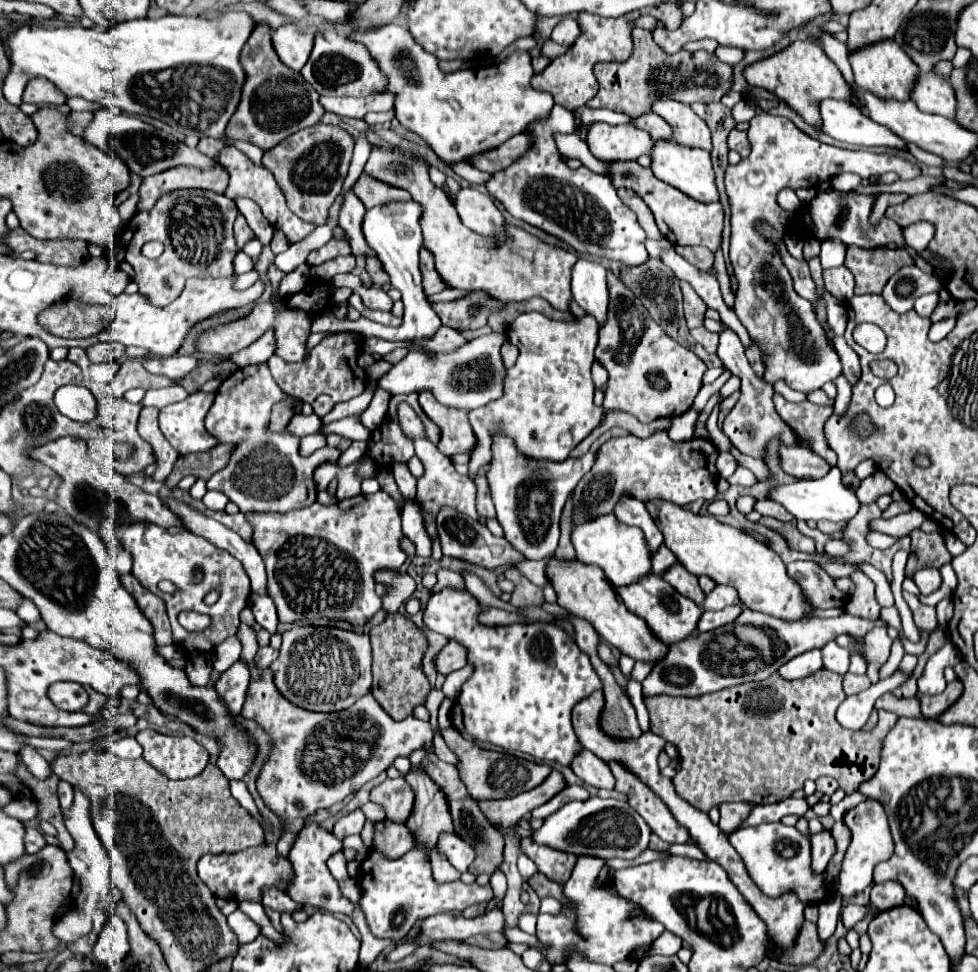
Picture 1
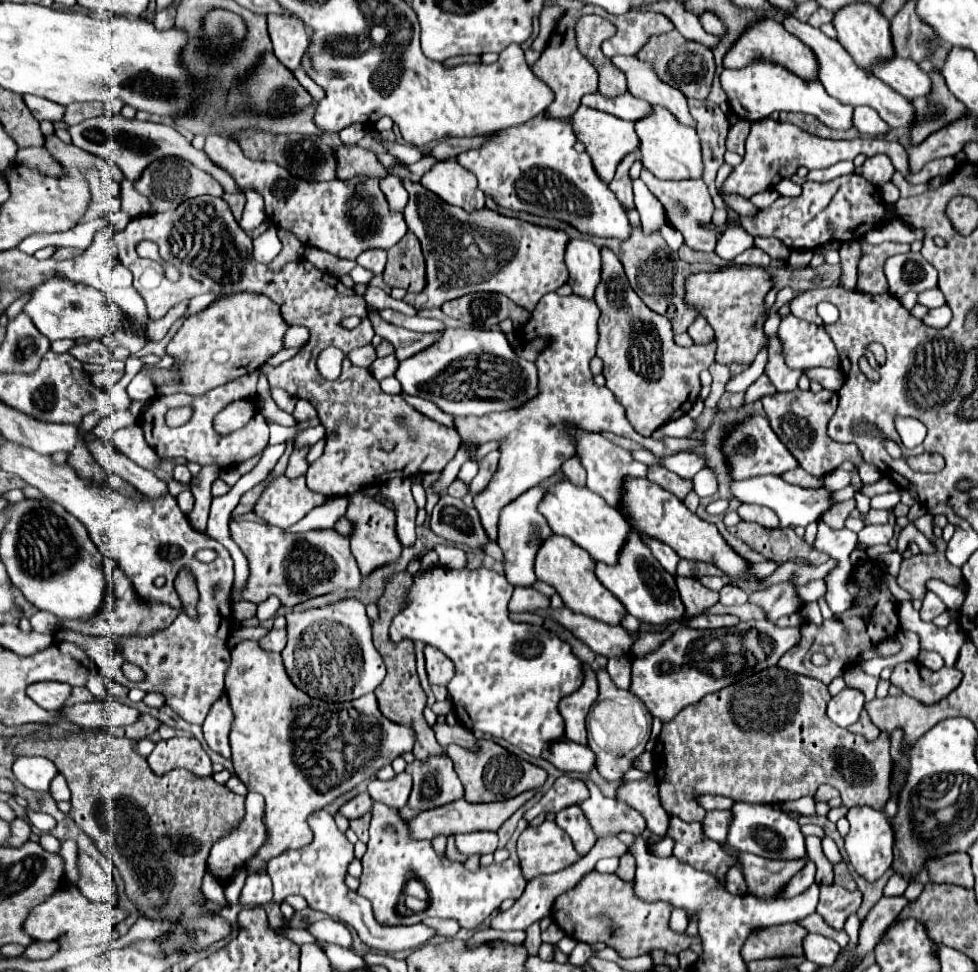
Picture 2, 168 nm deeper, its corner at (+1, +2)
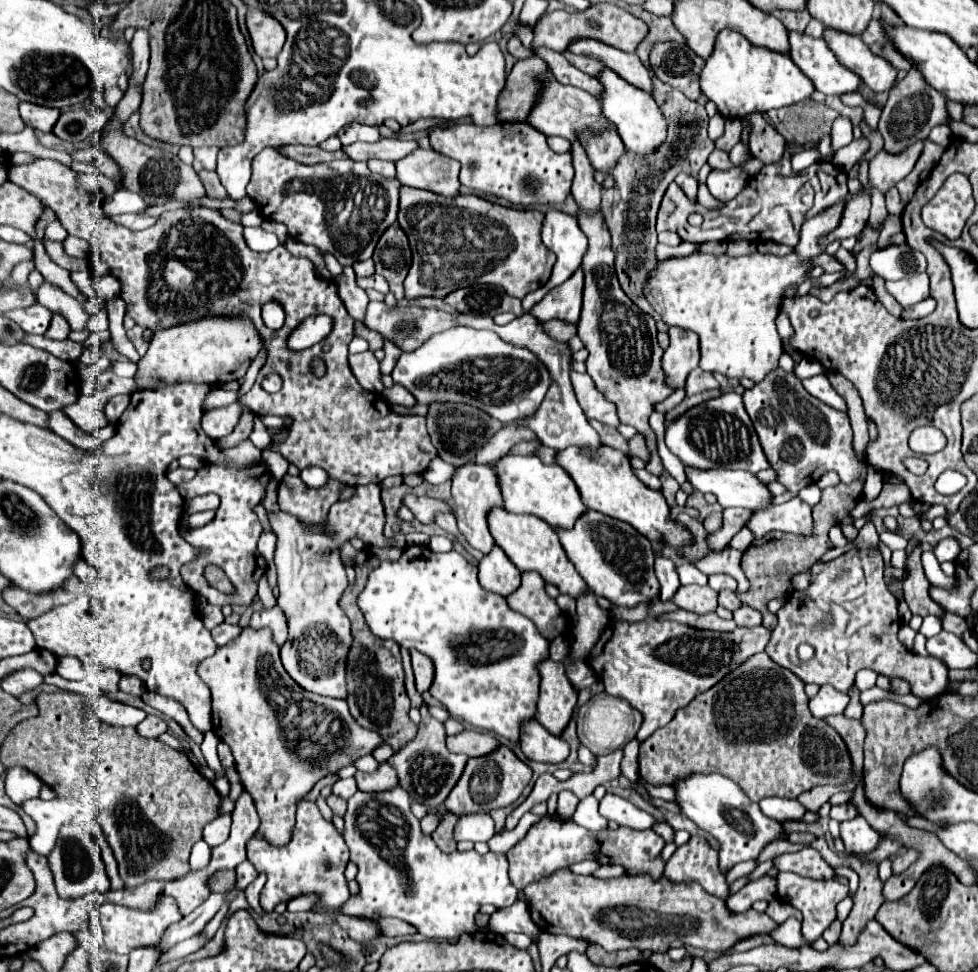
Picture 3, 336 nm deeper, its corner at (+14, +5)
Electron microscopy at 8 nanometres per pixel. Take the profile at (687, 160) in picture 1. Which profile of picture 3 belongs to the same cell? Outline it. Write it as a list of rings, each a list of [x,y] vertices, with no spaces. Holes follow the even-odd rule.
[[[610,68],[600,70],[596,74],[596,80],[602,86],[602,94],[600,94],[602,114],[610,124],[616,126],[624,146],[632,152],[638,152],[638,154],[654,152],[654,148],[658,144],[662,144],[662,140],[666,140],[666,118],[662,116],[654,98],[648,92],[644,92],[644,90],[632,86],[630,82],[626,82],[624,78],[620,78]]]

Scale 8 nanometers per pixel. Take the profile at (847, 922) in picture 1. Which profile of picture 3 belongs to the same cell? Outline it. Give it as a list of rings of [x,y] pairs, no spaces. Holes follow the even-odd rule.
[[[780,872],[778,884],[776,884],[776,896],[782,902],[786,902],[792,908],[802,912],[802,916],[804,916],[802,936],[808,944],[812,944],[836,920],[836,904],[848,896],[848,886],[840,884],[838,880],[806,880],[802,876],[794,876],[792,872]]]

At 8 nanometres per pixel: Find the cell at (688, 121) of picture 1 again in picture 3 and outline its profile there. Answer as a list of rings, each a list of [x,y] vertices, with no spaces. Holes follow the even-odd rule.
[[[576,38],[570,42],[568,50],[572,54],[584,54],[584,56],[596,58],[606,68],[618,72],[618,76],[622,76],[624,80],[630,80],[630,84],[638,84],[638,88],[646,88],[648,92],[652,88],[650,72],[646,72],[646,68],[642,68],[642,62],[638,60],[636,54],[622,52],[622,50],[608,46],[594,38]]]

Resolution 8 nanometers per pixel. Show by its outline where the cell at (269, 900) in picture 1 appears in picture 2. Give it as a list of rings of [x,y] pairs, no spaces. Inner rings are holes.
[[[249,875],[241,893],[241,905],[267,905],[273,901],[269,875]]]

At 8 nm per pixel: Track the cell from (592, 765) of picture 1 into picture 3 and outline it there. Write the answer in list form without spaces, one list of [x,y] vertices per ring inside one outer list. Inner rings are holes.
[[[536,720],[522,722],[520,748],[526,754],[526,758],[536,762],[548,762],[548,764],[564,762],[564,758],[568,758],[570,754],[570,746],[560,736],[550,734]]]

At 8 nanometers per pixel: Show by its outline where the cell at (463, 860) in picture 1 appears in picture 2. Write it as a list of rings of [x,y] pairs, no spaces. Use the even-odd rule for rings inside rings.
[[[473,831],[473,833],[463,833],[463,835],[455,835],[455,845],[459,849],[459,853],[463,855],[485,855],[485,853],[493,853],[497,849],[497,835],[491,831]]]

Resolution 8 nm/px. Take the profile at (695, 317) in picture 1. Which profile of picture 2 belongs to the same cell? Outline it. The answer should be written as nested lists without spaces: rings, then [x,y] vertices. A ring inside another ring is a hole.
[[[695,317],[695,321],[693,321],[693,325],[689,327],[689,331],[687,331],[691,337],[693,337],[693,341],[695,343],[707,343],[707,341],[711,341],[713,339],[713,331],[711,331],[711,325],[707,325],[707,319],[705,317]]]

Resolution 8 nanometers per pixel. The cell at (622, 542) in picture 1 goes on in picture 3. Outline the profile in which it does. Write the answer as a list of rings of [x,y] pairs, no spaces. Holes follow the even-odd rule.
[[[502,456],[500,460],[492,462],[498,486],[502,492],[504,508],[516,514],[534,514],[548,522],[552,528],[572,528],[574,520],[582,516],[586,506],[580,500],[580,492],[570,476],[556,464],[546,466],[536,456]]]

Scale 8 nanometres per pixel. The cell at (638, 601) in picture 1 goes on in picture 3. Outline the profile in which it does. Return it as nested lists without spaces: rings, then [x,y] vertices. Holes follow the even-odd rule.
[[[588,510],[576,520],[572,530],[558,528],[556,532],[570,562],[576,566],[588,588],[596,592],[596,596],[608,598],[614,606],[636,606],[658,598],[652,542],[634,526],[604,516],[596,510]]]

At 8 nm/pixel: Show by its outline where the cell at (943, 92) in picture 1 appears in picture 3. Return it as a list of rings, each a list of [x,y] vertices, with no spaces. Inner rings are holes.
[[[824,28],[822,38],[828,48],[836,54],[838,62],[858,74],[862,82],[866,82],[874,92],[884,92],[892,88],[896,80],[896,68],[890,68],[886,60],[874,56],[870,48],[866,48],[866,44],[858,40],[858,36],[850,36],[834,28]]]

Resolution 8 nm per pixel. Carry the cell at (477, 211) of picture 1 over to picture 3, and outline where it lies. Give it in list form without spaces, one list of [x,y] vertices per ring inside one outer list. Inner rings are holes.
[[[416,148],[408,156],[396,162],[396,178],[404,186],[430,190],[442,196],[458,194],[460,164],[440,152],[428,148]]]

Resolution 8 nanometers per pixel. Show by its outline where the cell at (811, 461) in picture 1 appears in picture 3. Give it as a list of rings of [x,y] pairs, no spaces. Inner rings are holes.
[[[724,392],[718,398],[706,400],[682,416],[672,420],[666,428],[666,446],[676,454],[682,464],[694,464],[694,468],[730,468],[730,470],[748,470],[752,474],[770,468],[754,426],[744,410],[742,396],[736,392]]]

